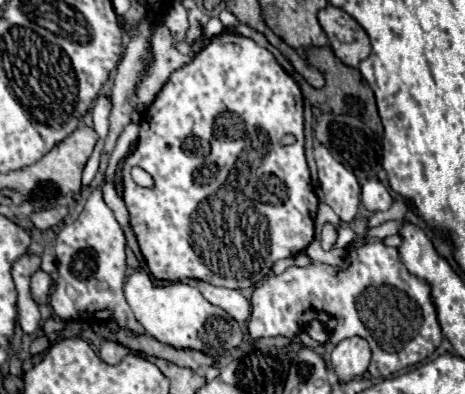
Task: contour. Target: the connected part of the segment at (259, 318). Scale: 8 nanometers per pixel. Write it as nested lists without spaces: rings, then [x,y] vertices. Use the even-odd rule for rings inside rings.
[[[380,240],[350,250],[342,266],[290,266],[282,274],[270,276],[252,294],[248,332],[252,338],[290,338],[300,334],[316,312],[326,312],[332,344],[348,336],[364,336],[370,342],[372,362],[368,372],[372,378],[386,378],[402,368],[424,362],[442,342],[430,284],[406,270],[398,248],[386,246]]]

